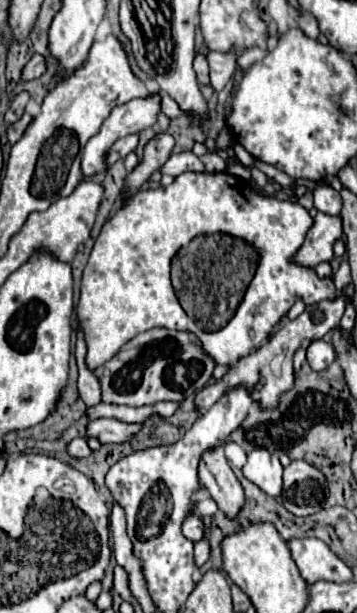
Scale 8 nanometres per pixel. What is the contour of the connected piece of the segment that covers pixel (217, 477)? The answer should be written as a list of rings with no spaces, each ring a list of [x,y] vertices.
[[[218,447],[218,451],[208,451],[202,457],[200,481],[218,503],[218,509],[228,519],[236,519],[244,507],[244,489],[230,469],[222,447]]]

